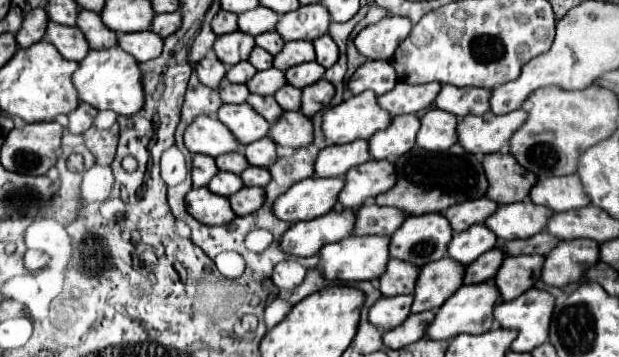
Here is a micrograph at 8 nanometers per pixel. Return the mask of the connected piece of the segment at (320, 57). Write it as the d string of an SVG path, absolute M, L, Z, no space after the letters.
M321 35L319 39L313 41L313 45L315 45L317 61L319 61L325 69L329 69L329 67L337 61L337 57L339 57L339 49L337 49L335 41L333 41L329 35Z

